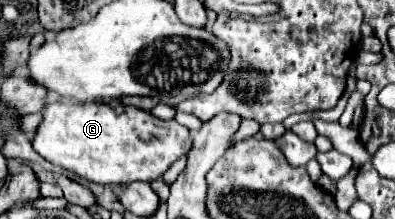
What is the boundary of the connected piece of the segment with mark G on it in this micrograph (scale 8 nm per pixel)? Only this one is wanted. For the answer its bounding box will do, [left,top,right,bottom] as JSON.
[32,102,192,186]

